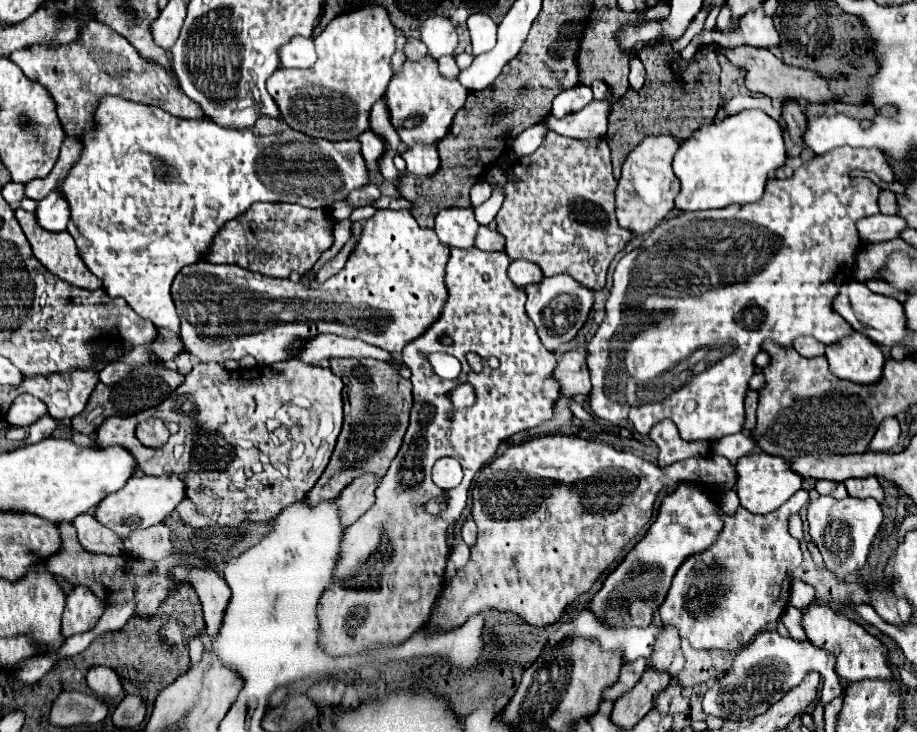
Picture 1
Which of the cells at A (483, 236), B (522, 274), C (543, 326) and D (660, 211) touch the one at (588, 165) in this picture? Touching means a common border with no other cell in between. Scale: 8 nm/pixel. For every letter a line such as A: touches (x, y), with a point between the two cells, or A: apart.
A: touches (503, 238)
B: touches (532, 263)
C: touches (574, 279)
D: touches (615, 212)

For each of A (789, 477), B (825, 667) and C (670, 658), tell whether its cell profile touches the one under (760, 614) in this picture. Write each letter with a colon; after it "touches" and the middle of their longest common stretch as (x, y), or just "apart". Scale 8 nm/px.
A: touches (759, 513)
B: touches (749, 643)
C: touches (674, 625)

